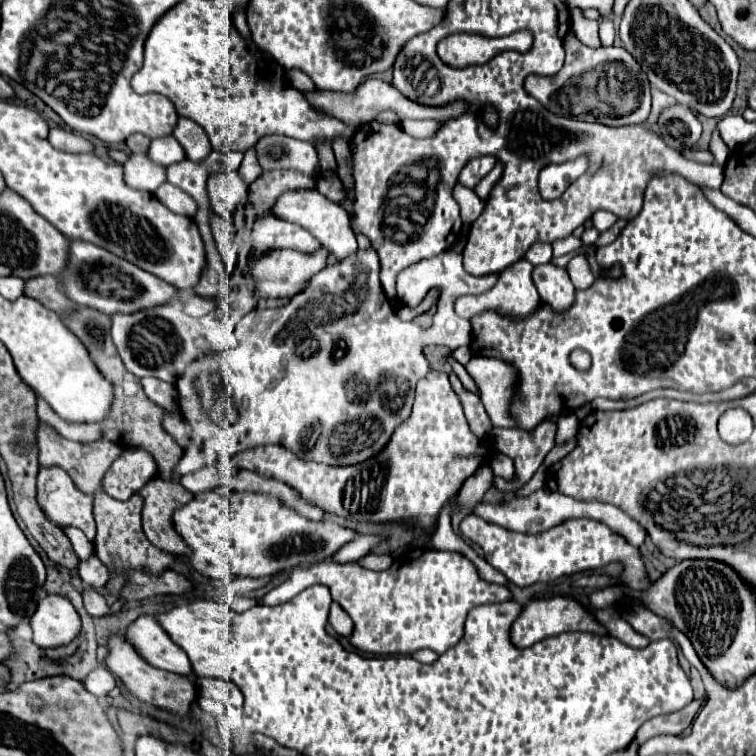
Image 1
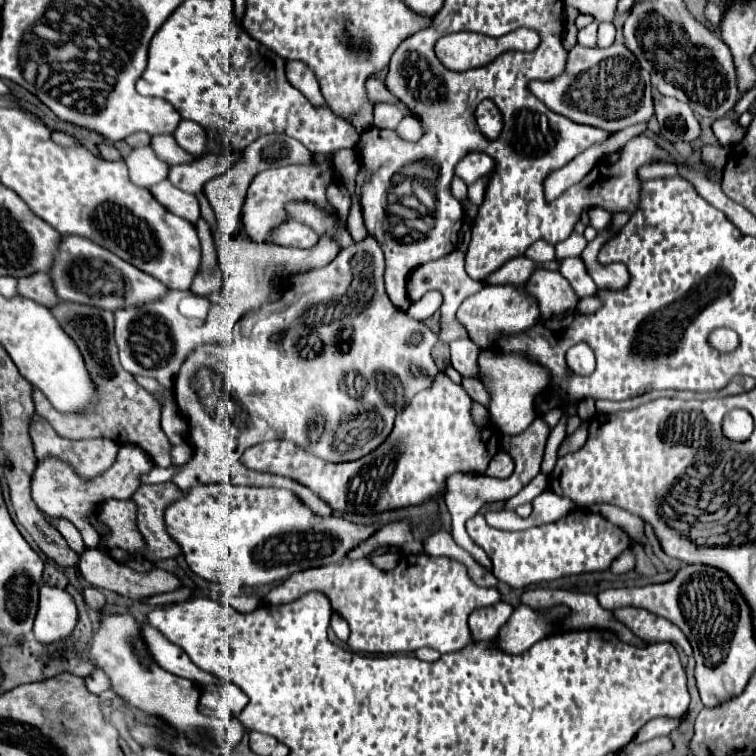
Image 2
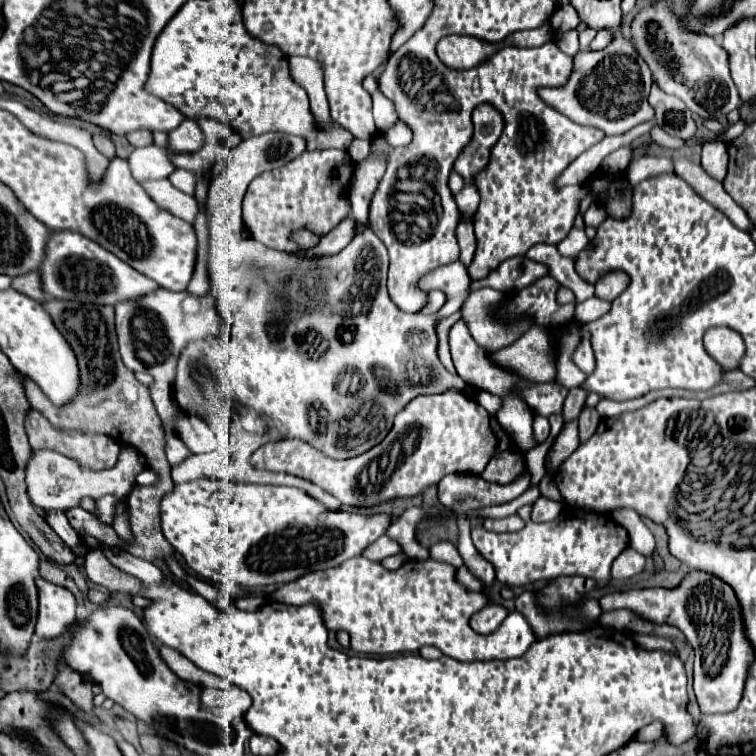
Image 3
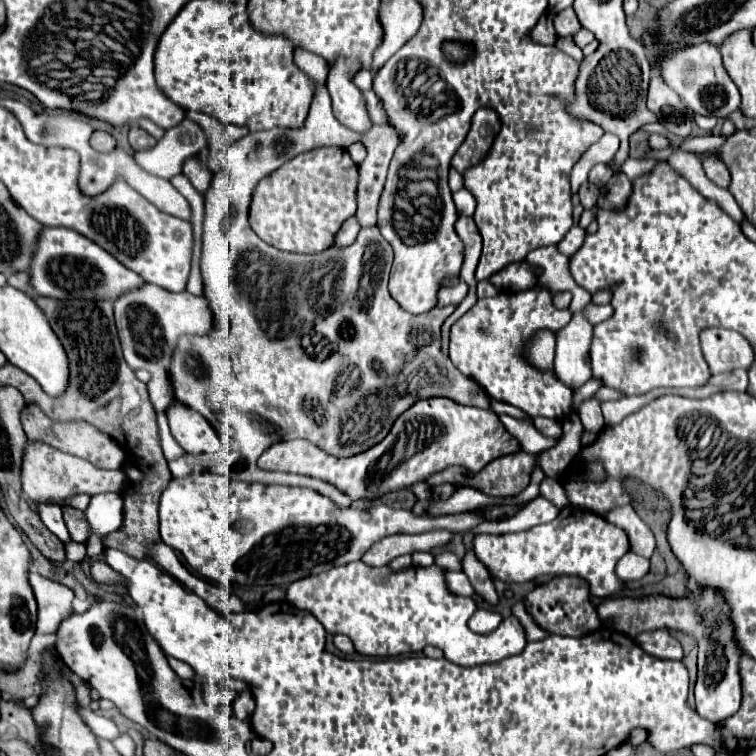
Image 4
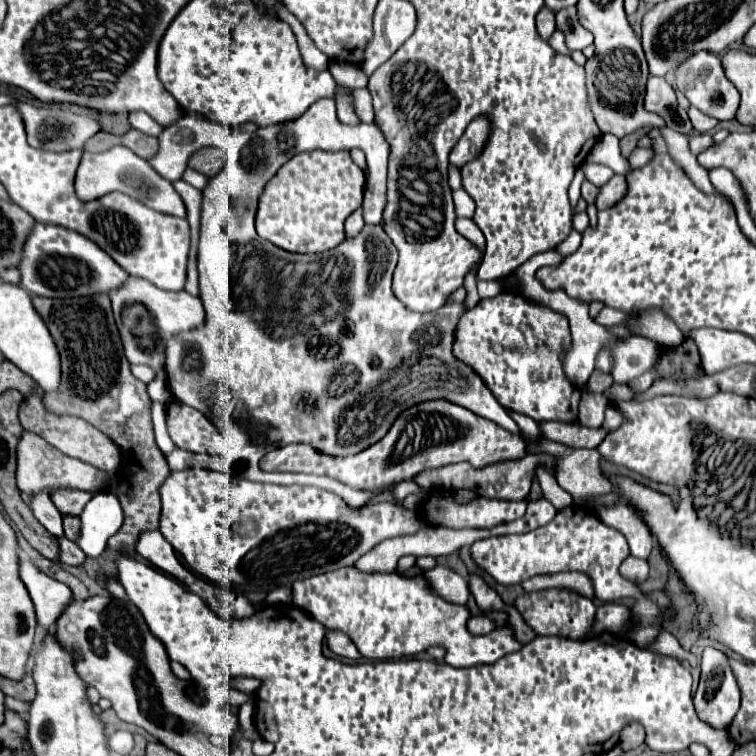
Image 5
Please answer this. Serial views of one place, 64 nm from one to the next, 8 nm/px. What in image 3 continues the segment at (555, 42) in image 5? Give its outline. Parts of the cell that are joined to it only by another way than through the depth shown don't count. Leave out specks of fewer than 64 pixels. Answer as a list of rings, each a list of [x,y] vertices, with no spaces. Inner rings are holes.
[[[568,4],[568,6],[562,6],[562,8],[556,8],[556,12],[552,14],[550,18],[550,24],[554,30],[558,32],[566,32],[566,30],[576,30],[578,24],[580,24],[580,18],[576,14],[576,10]]]

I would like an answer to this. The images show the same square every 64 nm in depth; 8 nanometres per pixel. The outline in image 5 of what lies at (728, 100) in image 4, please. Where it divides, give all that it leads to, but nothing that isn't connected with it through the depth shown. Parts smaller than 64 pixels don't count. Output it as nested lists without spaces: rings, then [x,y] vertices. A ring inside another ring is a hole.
[[[696,52],[684,64],[678,66],[674,76],[676,76],[678,90],[686,94],[686,98],[690,100],[692,106],[696,106],[704,114],[714,116],[714,118],[724,120],[724,122],[734,118],[734,114],[738,110],[738,104],[740,104],[740,94],[734,88],[734,84],[726,78],[724,68],[722,68],[716,54],[712,54],[712,52]]]

